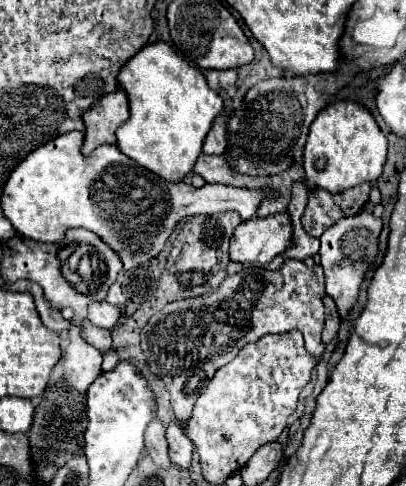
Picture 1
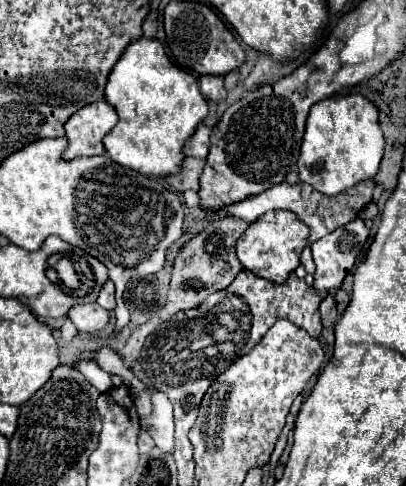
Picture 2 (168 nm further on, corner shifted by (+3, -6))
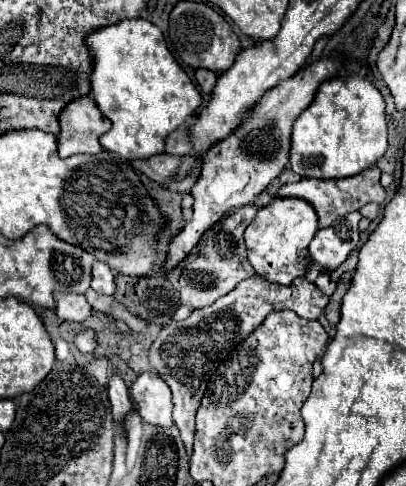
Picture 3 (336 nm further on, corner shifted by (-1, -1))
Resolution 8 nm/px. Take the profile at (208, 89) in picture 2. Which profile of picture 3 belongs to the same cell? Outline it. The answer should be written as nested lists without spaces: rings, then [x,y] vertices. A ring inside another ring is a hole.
[[[197,69],[195,79],[197,79],[197,85],[201,87],[203,93],[211,93],[211,89],[213,89],[213,85],[217,81],[217,73],[213,73],[209,69]]]

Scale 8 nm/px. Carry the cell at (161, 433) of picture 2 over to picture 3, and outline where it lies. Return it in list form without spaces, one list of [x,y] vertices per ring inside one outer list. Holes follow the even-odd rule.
[[[143,373],[131,385],[133,401],[137,403],[137,411],[143,421],[159,427],[173,425],[171,421],[171,389],[157,373]]]

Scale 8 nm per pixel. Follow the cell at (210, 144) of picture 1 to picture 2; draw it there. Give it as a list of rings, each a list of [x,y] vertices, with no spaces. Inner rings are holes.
[[[201,124],[197,128],[197,134],[193,134],[193,138],[189,140],[189,146],[185,146],[185,154],[193,156],[193,158],[207,158],[207,154],[209,154],[209,136],[211,136],[211,128]]]

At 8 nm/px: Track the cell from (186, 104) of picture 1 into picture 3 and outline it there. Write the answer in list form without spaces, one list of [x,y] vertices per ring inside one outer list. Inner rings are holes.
[[[139,17],[125,19],[117,25],[107,25],[89,33],[89,37],[85,37],[85,45],[93,59],[93,71],[89,75],[93,101],[99,111],[111,121],[111,129],[99,137],[101,145],[107,151],[121,155],[123,159],[147,159],[161,153],[165,149],[165,137],[173,129],[183,125],[191,115],[195,115],[195,111],[203,103],[197,87],[167,49],[161,29]]]

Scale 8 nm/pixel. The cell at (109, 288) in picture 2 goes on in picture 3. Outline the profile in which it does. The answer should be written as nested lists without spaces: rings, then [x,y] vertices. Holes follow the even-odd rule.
[[[95,261],[91,267],[91,289],[103,295],[113,295],[115,293],[115,275],[109,269],[109,265]]]

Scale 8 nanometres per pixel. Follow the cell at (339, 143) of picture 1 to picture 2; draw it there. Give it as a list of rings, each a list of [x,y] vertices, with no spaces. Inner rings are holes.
[[[347,94],[347,96],[335,96],[321,100],[313,106],[309,118],[307,118],[307,130],[301,144],[301,156],[297,162],[299,168],[299,180],[305,184],[311,184],[315,190],[337,196],[347,188],[353,188],[355,184],[373,178],[379,172],[379,164],[383,158],[383,132],[377,124],[377,108],[369,104],[367,98],[361,94]]]

